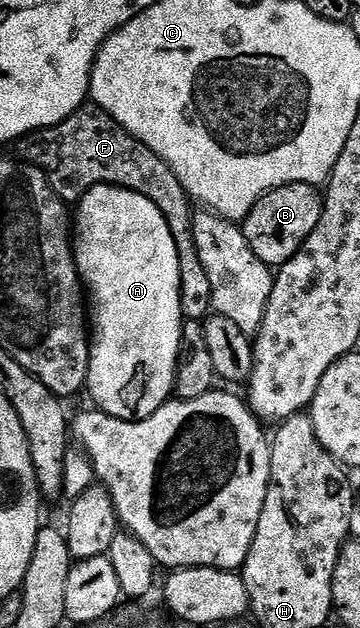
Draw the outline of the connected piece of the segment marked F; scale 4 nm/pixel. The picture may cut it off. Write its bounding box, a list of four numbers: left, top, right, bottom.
[21,104,212,322]

